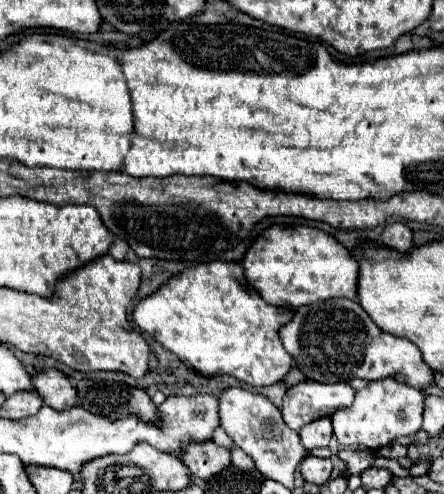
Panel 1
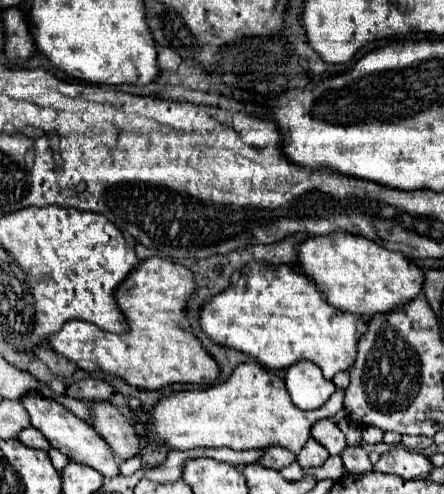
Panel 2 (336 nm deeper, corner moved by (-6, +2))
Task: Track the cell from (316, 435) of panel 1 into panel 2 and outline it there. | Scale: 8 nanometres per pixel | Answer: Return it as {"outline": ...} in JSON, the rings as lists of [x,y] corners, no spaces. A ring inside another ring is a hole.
{"outline":[[[319,420],[315,422],[315,426],[311,428],[311,436],[321,442],[321,446],[325,446],[329,450],[329,454],[341,454],[347,448],[345,442],[345,434],[341,432],[341,428],[333,422],[333,420]]]}

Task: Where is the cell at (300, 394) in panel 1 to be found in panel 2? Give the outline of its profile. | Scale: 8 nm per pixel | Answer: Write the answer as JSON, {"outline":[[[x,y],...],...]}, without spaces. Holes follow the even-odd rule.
{"outline":[[[297,362],[285,374],[285,386],[301,410],[315,410],[321,408],[331,394],[337,390],[331,380],[325,380],[321,370],[313,362]]]}

